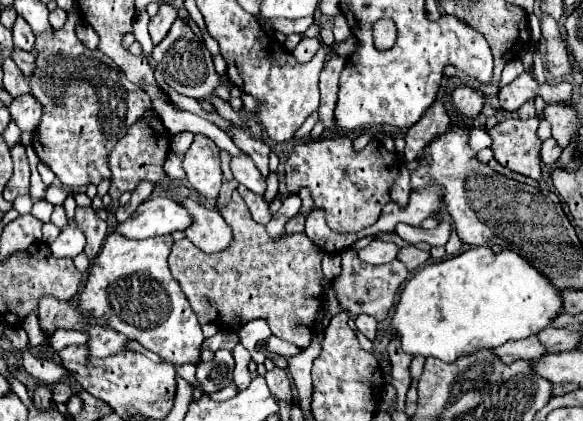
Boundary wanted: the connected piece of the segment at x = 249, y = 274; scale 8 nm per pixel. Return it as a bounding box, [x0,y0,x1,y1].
[168,190,324,349]

